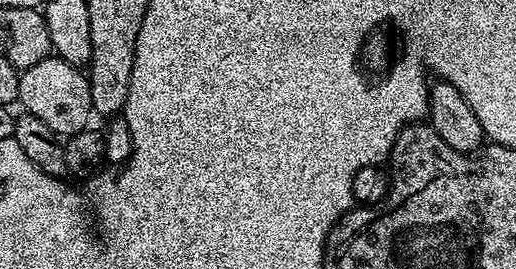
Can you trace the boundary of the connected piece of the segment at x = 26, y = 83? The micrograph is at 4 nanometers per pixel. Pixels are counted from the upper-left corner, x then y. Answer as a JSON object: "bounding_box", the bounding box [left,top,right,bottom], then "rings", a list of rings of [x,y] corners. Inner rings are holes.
{"bounding_box":[18,56,93,139],"rings":[[[57,56],[41,59],[19,75],[18,104],[37,119],[42,119],[60,138],[66,139],[92,124],[93,110],[89,95],[88,74],[80,66],[65,63]]]}

